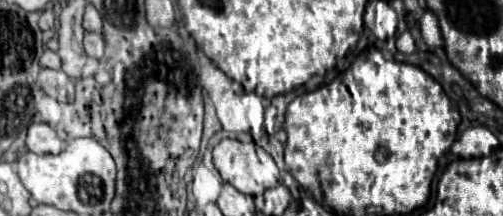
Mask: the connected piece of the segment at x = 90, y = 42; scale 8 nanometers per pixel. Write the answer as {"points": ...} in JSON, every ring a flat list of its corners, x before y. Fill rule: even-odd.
{"points":[[85,33,83,45,85,45,85,53,87,53,89,57,93,57,93,59,103,57,105,41,103,41,103,35,101,35,101,33]]}

